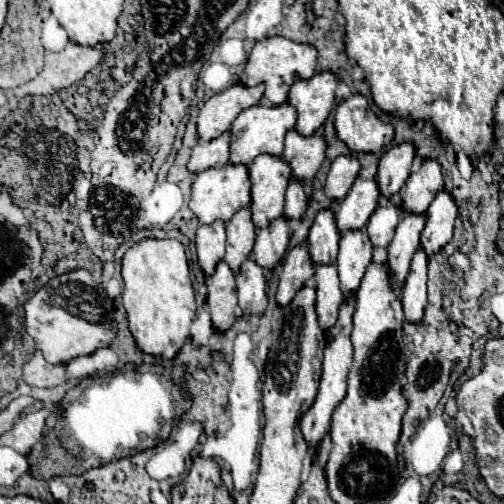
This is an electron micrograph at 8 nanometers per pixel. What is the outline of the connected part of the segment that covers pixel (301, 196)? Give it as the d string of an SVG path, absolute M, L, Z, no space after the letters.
M295 180L289 182L287 194L285 194L285 210L283 210L283 218L293 220L293 218L301 218L307 210L307 196L303 192L303 184L295 184Z

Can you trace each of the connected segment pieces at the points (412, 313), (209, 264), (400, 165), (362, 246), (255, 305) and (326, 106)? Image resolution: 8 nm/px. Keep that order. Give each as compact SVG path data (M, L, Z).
M417 250L411 262L411 272L403 288L403 312L409 324L419 324L427 306L427 256L423 250Z
M223 222L201 224L197 228L195 246L197 246L197 262L203 274L211 276L225 256L225 224Z
M407 142L393 146L381 156L379 172L377 172L377 186L383 198L391 198L399 194L401 186L409 178L413 158L415 158L415 148L413 144L407 144Z
M365 230L359 232L345 232L339 242L339 256L337 256L337 274L341 280L341 292L347 300L353 296L361 284L361 278L371 264L373 248L371 240L367 240Z
M251 258L241 266L237 274L237 298L243 316L249 318L251 314L263 316L267 308L267 282L263 276L263 268L259 268Z
M319 72L311 80L299 80L289 90L289 104L297 110L295 130L311 136L323 126L335 104L337 78L331 72Z

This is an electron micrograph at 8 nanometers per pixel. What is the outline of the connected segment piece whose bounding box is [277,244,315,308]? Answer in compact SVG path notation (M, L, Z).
M305 244L295 246L283 260L283 274L277 290L277 304L283 308L287 306L295 294L313 278L315 270L309 258L309 250Z

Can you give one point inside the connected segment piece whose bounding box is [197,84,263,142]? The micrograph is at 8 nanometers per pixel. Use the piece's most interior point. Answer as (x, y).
(217, 115)

